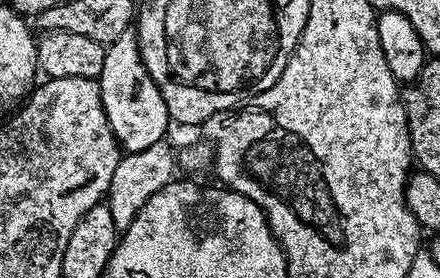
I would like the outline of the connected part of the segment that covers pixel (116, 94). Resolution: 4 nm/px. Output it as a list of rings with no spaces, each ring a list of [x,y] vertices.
[[[129,30],[112,44],[106,45],[106,50],[97,83],[115,141],[124,153],[145,150],[148,146],[160,143],[166,137],[163,135],[167,132],[167,124],[172,123],[172,118],[165,106],[165,98],[161,98],[161,90],[157,90],[157,82],[153,82],[143,55],[139,52],[138,35]]]

